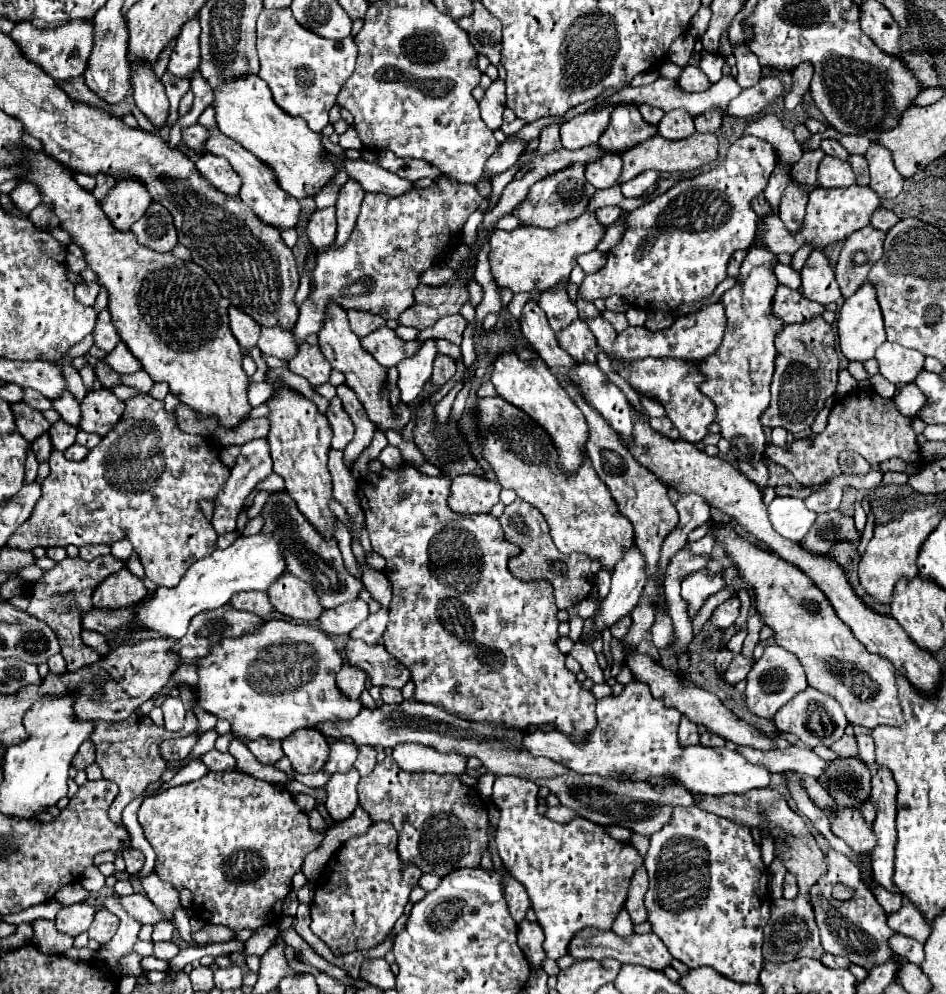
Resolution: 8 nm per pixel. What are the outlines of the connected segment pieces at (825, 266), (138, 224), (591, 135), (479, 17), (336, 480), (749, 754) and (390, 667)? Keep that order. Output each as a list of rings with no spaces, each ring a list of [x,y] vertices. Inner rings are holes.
[[[814,248],[802,268],[802,294],[820,304],[836,302],[842,296],[830,260],[822,248]]]
[[[152,202],[146,208],[144,216],[132,224],[132,232],[142,246],[152,248],[156,252],[172,252],[178,242],[172,216],[158,202]]]
[[[608,104],[604,108],[588,110],[584,114],[574,116],[568,122],[564,122],[560,126],[562,146],[568,150],[574,150],[574,148],[584,148],[584,146],[596,144],[600,134],[606,130],[606,126],[610,122],[610,114],[616,106],[620,106],[620,104]]]
[[[480,1],[474,2],[474,6],[476,10],[471,16],[460,19],[460,26],[468,34],[474,34],[472,46],[476,52],[488,56],[492,64],[498,64],[502,50],[502,24]]]
[[[330,450],[328,468],[330,468],[330,474],[332,474],[334,500],[338,500],[346,508],[346,514],[348,514],[350,524],[352,524],[352,532],[360,532],[362,530],[362,524],[364,524],[364,510],[362,510],[360,500],[356,496],[358,482],[352,476],[352,472],[344,468],[342,452]]]
[[[726,742],[726,748],[736,750],[746,760],[750,760],[750,764],[762,764],[770,774],[786,772],[786,770],[796,770],[796,772],[802,772],[804,776],[818,778],[822,774],[822,770],[826,768],[826,764],[828,764],[826,760],[818,758],[806,746],[790,746],[786,750],[772,748],[772,752],[758,752],[754,748],[742,748],[742,746]]]
[[[350,640],[344,648],[344,658],[366,670],[374,686],[402,688],[410,678],[410,670],[392,658],[382,644],[370,646],[362,640]]]

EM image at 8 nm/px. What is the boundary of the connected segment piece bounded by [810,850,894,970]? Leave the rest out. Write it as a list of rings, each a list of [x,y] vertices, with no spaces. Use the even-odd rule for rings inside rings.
[[[830,850],[826,854],[826,862],[828,862],[828,874],[824,878],[820,878],[810,890],[810,902],[812,902],[814,912],[816,912],[816,924],[820,928],[822,948],[828,954],[846,956],[852,964],[858,964],[858,966],[868,968],[868,970],[894,958],[892,950],[888,948],[888,938],[894,934],[894,930],[888,928],[886,912],[878,904],[878,900],[874,898],[872,890],[866,888],[866,884],[862,884],[860,870],[846,856],[842,856],[836,850]],[[834,882],[842,882],[848,888],[852,888],[854,890],[852,898],[846,902],[834,900],[832,898]]]

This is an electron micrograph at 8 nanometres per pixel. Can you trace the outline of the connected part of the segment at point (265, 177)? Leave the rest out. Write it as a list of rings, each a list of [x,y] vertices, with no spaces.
[[[218,126],[208,128],[208,140],[202,146],[202,154],[218,154],[222,158],[226,158],[232,168],[238,172],[238,176],[242,178],[242,190],[240,190],[240,198],[254,210],[254,214],[264,220],[266,224],[278,228],[278,230],[288,230],[294,228],[298,218],[300,218],[300,204],[296,198],[292,198],[288,192],[284,192],[278,184],[278,180],[274,180],[274,170],[268,164],[262,164],[254,154],[250,154],[246,148],[242,148],[242,144],[230,140],[226,134],[218,132]]]

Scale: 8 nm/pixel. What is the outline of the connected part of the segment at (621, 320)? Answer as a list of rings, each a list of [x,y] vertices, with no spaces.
[[[604,310],[600,316],[602,316],[604,320],[608,320],[608,322],[614,326],[614,330],[616,330],[616,332],[626,330],[626,326],[628,326],[628,322],[626,322],[626,316],[624,316],[624,314],[614,314],[614,312],[610,312],[610,310]]]

